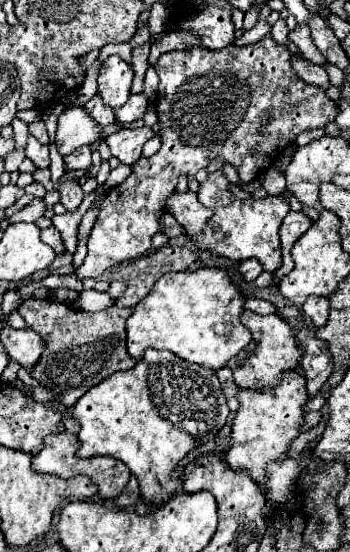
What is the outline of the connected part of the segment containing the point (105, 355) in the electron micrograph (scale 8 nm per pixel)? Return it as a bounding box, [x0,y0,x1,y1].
[17,300,137,410]

